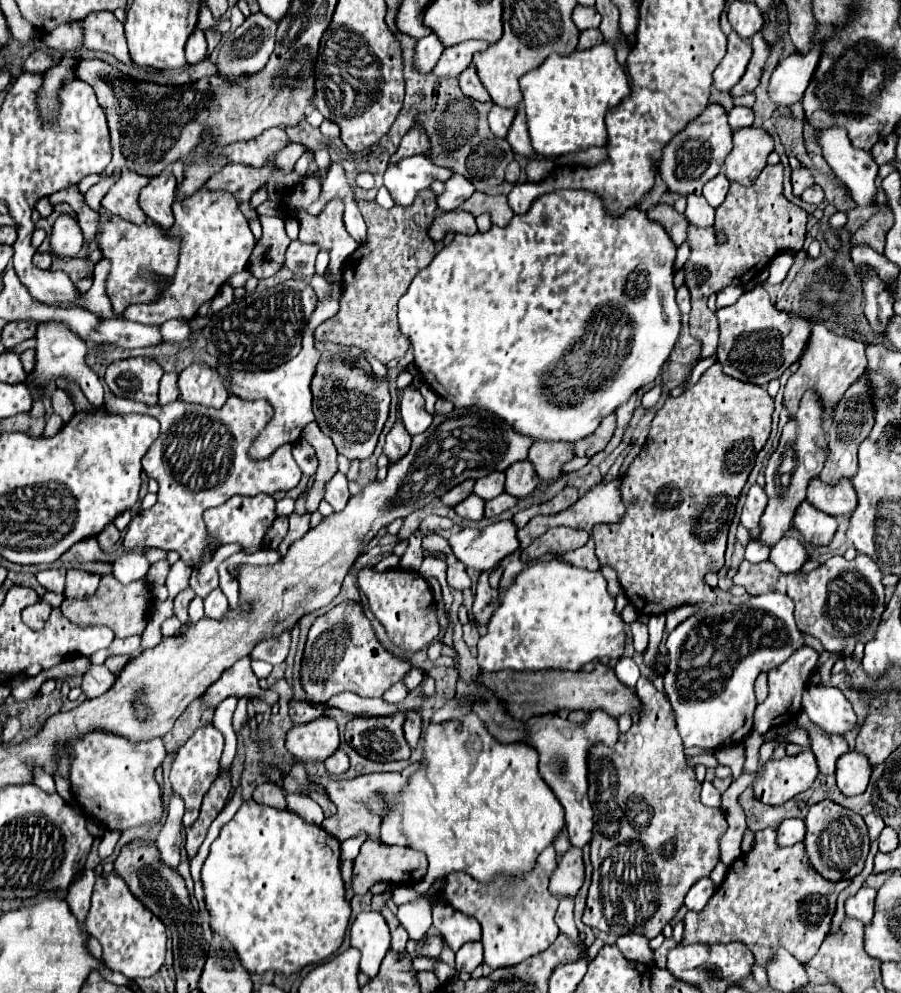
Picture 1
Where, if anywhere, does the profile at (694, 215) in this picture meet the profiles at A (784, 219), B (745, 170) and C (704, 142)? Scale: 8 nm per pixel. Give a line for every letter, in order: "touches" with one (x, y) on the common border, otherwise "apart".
A: touches (707, 226)
B: apart
C: touches (693, 194)

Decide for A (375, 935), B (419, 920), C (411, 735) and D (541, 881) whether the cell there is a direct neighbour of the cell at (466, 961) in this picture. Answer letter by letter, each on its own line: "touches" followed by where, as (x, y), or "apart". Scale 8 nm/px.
A: apart
B: apart
C: apart
D: touches (483, 950)

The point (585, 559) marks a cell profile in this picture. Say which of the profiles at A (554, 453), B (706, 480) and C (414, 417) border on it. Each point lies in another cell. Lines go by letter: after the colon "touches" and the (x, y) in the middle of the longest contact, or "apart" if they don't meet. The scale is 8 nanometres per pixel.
A: apart
B: touches (595, 551)
C: apart

